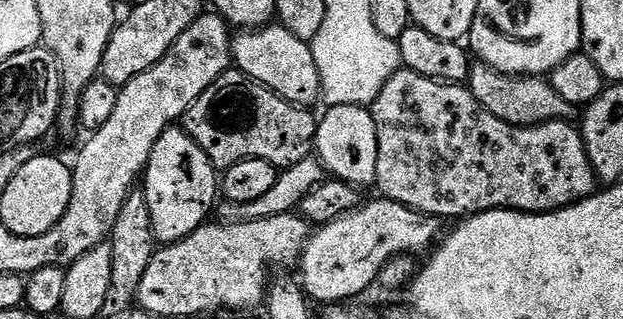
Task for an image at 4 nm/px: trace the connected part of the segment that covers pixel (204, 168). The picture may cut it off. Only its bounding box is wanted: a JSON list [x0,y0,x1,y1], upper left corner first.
[143,126,219,245]

